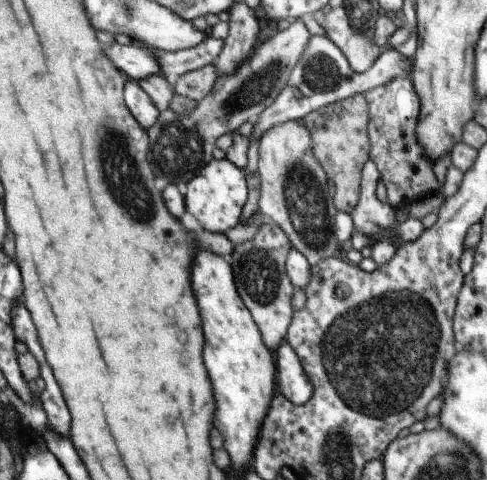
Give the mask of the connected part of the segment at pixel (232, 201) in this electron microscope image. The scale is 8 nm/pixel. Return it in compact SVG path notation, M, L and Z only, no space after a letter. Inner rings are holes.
M226 157L220 160L213 158L192 180L187 182L185 206L202 228L225 234L227 230L241 222L248 198L249 185L246 169L238 168Z

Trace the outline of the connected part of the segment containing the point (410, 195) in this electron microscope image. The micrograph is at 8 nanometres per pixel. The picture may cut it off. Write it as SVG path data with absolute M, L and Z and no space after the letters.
M394 78L384 86L368 90L364 98L369 110L369 159L376 164L386 186L389 209L406 210L411 202L424 200L426 196L441 190L441 179L434 174L433 164L416 138L421 102L413 83L409 79Z

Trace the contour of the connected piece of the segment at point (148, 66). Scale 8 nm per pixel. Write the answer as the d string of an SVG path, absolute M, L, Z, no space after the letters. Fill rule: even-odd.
M115 43L104 46L102 50L110 58L110 62L116 68L122 68L122 72L126 72L126 76L130 76L131 80L144 80L150 76L162 77L160 64L156 62L154 54L148 48Z

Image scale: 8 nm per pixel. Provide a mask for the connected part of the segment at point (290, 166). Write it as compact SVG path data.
M288 121L266 129L266 132L260 136L258 172L260 172L261 179L259 208L262 216L276 222L282 228L292 247L307 258L311 266L320 264L325 258L336 257L335 253L340 249L340 244L334 234L337 210L333 206L333 197L328 190L326 172L312 154L312 139L306 126L302 126L302 123L298 121Z

